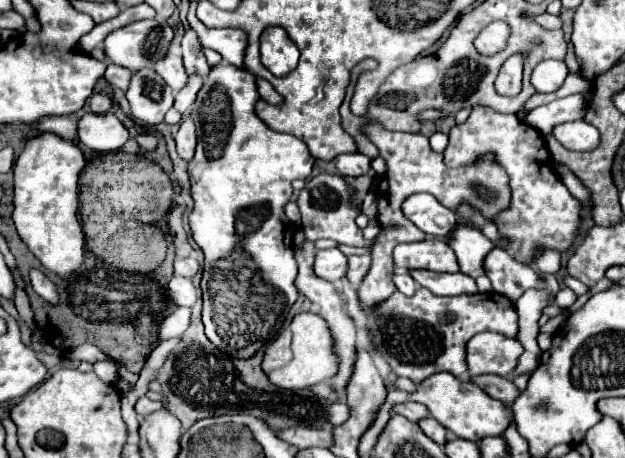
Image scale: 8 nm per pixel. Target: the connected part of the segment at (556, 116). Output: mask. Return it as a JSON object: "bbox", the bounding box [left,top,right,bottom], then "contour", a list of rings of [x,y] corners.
{"bbox":[523,96,587,136],"contour":[[[567,96],[561,100],[555,100],[551,104],[533,108],[525,114],[523,122],[527,122],[529,126],[533,126],[535,130],[539,130],[543,136],[547,136],[551,132],[553,126],[557,126],[559,122],[569,122],[569,120],[577,120],[581,116],[585,116],[587,104],[583,100],[583,96]]]}

